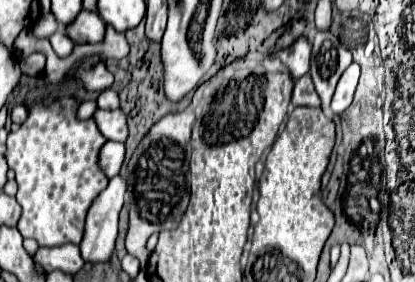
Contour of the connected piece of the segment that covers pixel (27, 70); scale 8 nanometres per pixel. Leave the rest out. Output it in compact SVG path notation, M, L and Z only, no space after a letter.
M32 53L30 57L20 62L21 72L29 76L40 75L45 68L46 55L44 53Z

